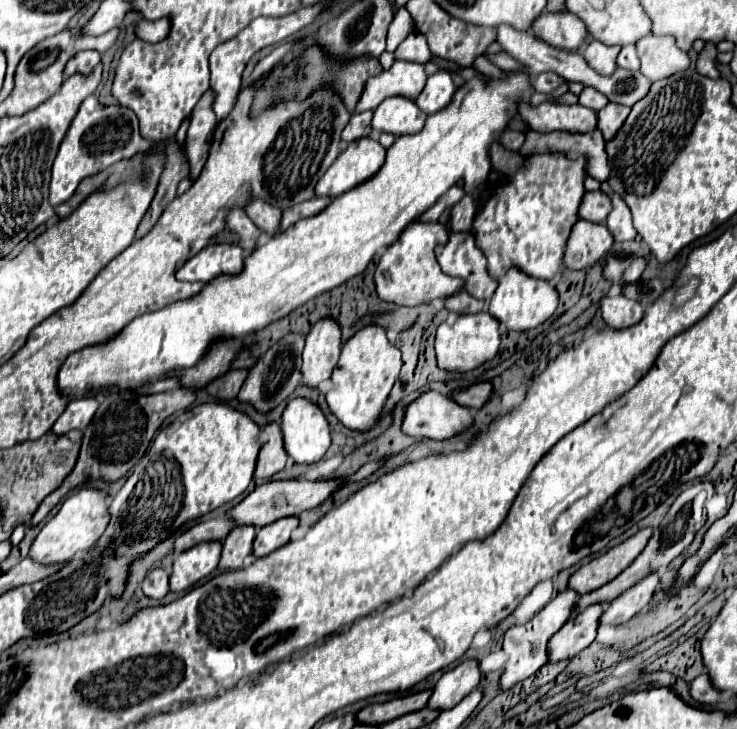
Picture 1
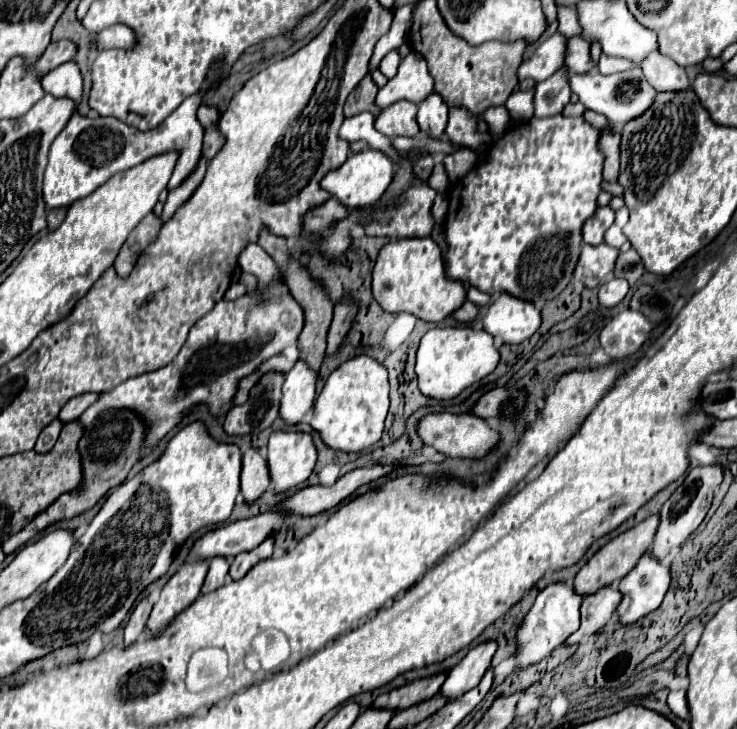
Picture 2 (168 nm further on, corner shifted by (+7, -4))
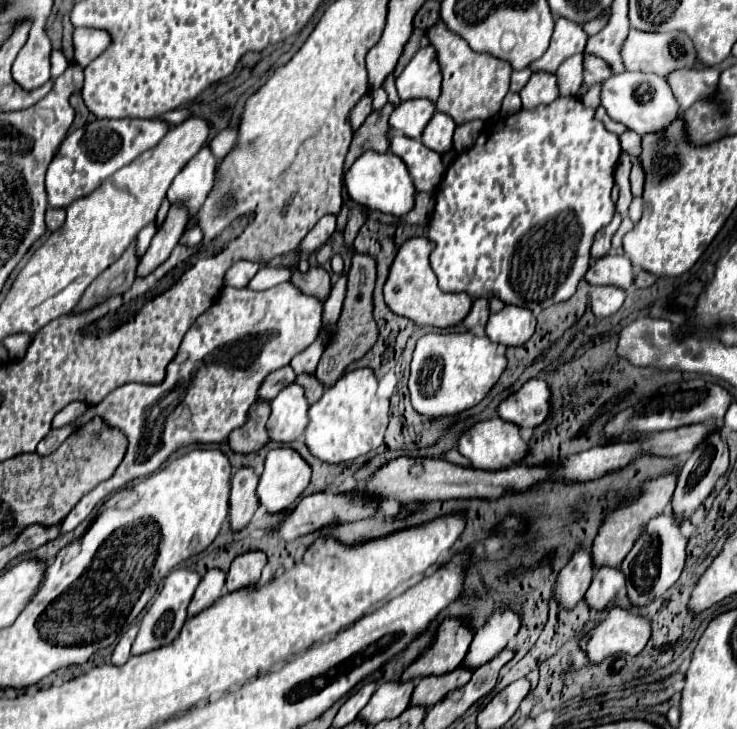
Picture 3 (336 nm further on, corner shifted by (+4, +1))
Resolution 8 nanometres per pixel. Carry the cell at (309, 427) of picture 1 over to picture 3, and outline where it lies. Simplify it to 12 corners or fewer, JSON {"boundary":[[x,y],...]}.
{"boundary":[[271,449],[257,487],[271,513],[309,485],[311,467],[295,449]]}

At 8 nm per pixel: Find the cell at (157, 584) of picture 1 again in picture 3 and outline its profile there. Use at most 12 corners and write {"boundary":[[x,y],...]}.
{"boundary":[[131,625],[119,639],[111,661],[123,665],[131,657],[131,645],[139,625]]}

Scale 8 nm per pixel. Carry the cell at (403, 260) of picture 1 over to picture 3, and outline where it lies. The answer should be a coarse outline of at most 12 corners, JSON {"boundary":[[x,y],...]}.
{"boundary":[[407,239],[383,287],[393,313],[443,329],[471,309],[443,293],[429,263],[435,245]]}

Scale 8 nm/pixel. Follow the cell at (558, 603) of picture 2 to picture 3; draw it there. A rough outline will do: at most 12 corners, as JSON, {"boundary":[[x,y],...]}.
{"boundary":[[589,549],[575,551],[551,595],[563,609],[583,601],[595,569]]}

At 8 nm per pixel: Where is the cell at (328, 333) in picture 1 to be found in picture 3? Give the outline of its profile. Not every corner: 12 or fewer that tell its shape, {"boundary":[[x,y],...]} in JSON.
{"boundary":[[299,383],[271,401],[271,439],[291,443],[309,423],[309,401]]}

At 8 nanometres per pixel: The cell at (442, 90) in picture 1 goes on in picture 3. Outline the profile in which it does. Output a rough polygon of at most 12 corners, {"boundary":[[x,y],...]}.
{"boundary":[[435,111],[423,131],[423,145],[437,153],[451,149],[455,121]]}

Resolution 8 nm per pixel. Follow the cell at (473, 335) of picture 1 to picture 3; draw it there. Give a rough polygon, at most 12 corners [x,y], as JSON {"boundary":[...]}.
{"boundary":[[427,333],[409,393],[417,413],[477,405],[505,369],[487,337]]}

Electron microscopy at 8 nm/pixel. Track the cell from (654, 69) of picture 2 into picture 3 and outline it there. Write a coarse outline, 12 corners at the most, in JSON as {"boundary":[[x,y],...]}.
{"boundary":[[677,69],[667,83],[679,103],[689,109],[717,89],[719,71]]}

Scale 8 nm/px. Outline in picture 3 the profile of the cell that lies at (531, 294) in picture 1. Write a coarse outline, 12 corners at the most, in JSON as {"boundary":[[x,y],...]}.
{"boundary":[[505,305],[487,321],[487,337],[523,345],[535,333],[535,315]]}

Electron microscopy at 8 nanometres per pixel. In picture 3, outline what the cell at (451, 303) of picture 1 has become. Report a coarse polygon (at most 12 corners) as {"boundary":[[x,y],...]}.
{"boundary":[[487,299],[473,301],[469,315],[463,319],[467,329],[485,325],[489,317]]}

